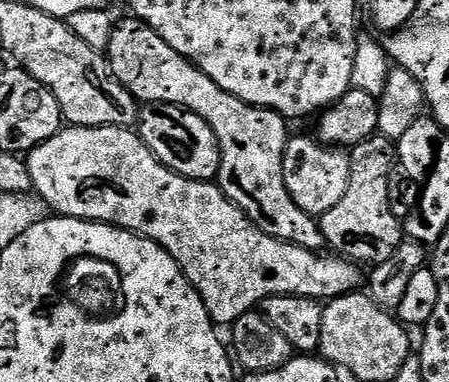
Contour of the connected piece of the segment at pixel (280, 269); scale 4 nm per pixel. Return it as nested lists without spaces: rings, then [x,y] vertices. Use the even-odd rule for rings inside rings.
[[[64,126],[49,141],[26,152],[27,168],[34,194],[39,194],[56,216],[64,219],[87,219],[91,223],[108,223],[135,235],[151,239],[183,271],[183,276],[197,289],[211,322],[230,325],[247,311],[254,311],[264,299],[274,295],[300,295],[306,299],[330,301],[338,295],[358,292],[365,275],[360,264],[334,253],[310,251],[262,231],[236,203],[214,182],[186,179],[171,171],[143,144],[134,130],[126,127]]]

